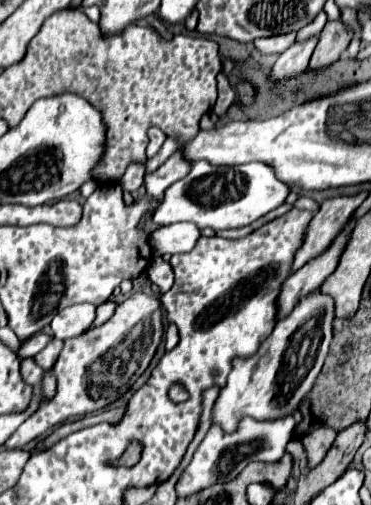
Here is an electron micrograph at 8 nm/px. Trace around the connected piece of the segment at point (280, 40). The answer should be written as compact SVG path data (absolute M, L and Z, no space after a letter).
M287 33L287 35L275 35L269 39L255 39L255 47L263 53L263 55L281 55L281 51L285 51L287 47L291 47L295 43L295 33Z

